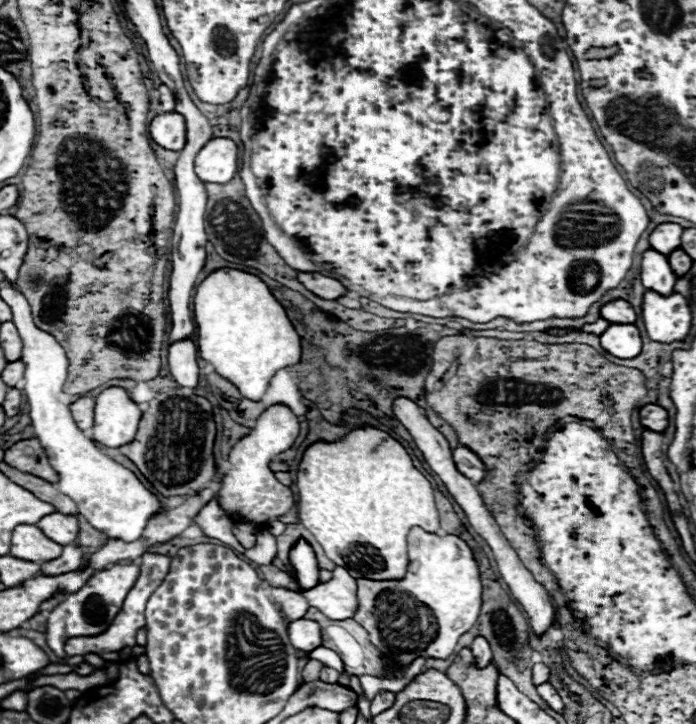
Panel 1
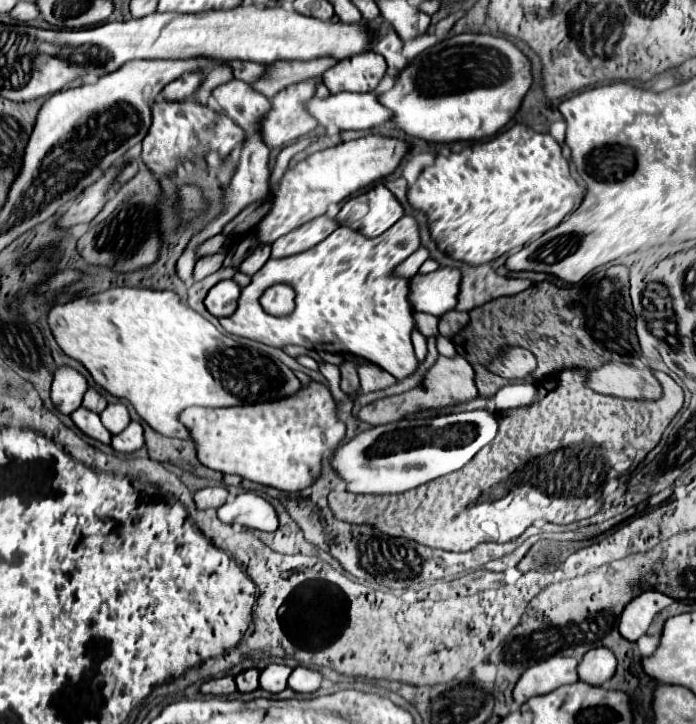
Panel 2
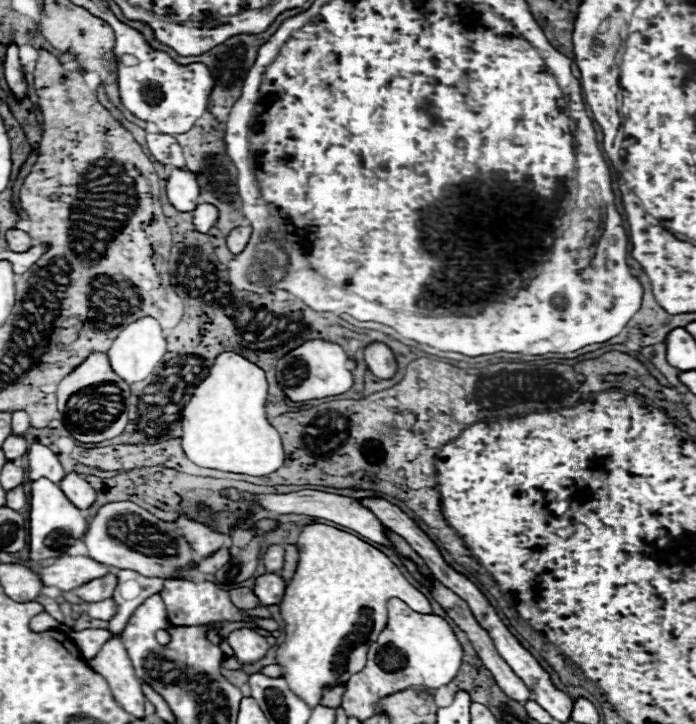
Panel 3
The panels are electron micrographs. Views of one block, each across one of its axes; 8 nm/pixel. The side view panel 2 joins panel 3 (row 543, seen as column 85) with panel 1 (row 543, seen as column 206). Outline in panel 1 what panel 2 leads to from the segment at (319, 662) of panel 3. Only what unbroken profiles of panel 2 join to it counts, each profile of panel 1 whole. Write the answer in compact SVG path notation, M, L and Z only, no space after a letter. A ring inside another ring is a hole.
M354 426L346 436L334 442L314 442L306 448L298 474L298 518L322 544L326 556L344 566L354 578L370 580L394 580L404 578L408 568L406 538L412 526L420 526L428 532L438 532L438 510L434 502L432 484L412 464L406 448L390 434L374 426Z

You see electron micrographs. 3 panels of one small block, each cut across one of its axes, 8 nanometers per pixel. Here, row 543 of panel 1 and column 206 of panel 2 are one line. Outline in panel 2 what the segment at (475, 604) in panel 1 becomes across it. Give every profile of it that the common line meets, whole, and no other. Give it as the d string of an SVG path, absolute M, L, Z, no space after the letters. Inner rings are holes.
M312 382L302 388L298 394L268 402L268 404L252 404L252 406L232 406L232 408L186 408L180 414L180 420L190 428L192 440L196 442L198 458L204 466L224 472L238 474L246 480L272 486L284 492L298 492L312 486L312 480L322 470L324 454L332 452L345 437L346 426L338 422L334 404L322 404L320 396L330 396L328 388L320 382Z

